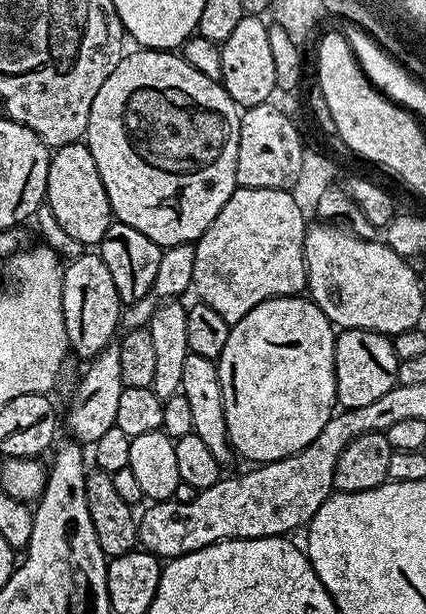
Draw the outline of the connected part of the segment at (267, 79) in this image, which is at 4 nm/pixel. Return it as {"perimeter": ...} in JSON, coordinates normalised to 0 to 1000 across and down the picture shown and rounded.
{"perimeter":[[[580,26],[561,33],[542,59],[533,59],[533,65],[516,70],[523,117],[514,132],[542,156],[542,163],[566,176],[631,166],[650,147],[646,96],[636,91],[631,42],[622,33],[613,26]]]}

